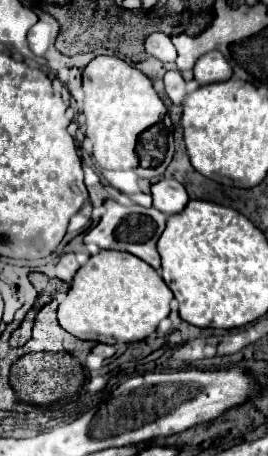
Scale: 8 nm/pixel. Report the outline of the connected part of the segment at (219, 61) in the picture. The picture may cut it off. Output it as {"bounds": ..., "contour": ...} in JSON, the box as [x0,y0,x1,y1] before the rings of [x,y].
{"bounds":[193,52,233,86],"contour":[[[209,52],[203,54],[195,66],[193,66],[193,78],[203,86],[209,82],[221,82],[231,78],[233,70],[229,68],[229,62],[221,56],[221,52]]]}

